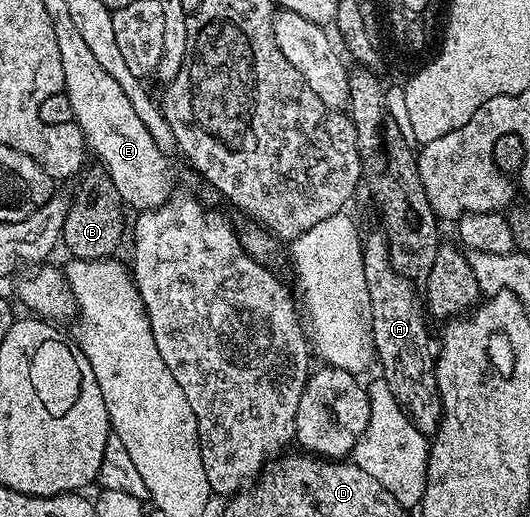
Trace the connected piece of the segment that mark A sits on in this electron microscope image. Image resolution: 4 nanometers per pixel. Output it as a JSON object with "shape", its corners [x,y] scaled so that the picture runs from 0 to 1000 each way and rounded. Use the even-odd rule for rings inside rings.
{"shape":[[[709,445],[709,449],[702,449],[696,455],[691,453],[689,460],[685,462],[685,515],[687,515],[687,542],[692,553],[692,565],[696,569],[696,584],[694,584],[694,617],[696,617],[696,640],[698,640],[698,660],[704,667],[704,679],[715,708],[721,712],[717,718],[719,729],[725,733],[725,739],[736,750],[738,758],[743,762],[745,772],[751,774],[755,785],[764,787],[764,793],[770,799],[770,809],[783,820],[783,826],[789,828],[792,836],[796,836],[802,845],[817,845],[823,838],[825,828],[830,824],[832,805],[836,801],[836,793],[832,789],[832,766],[826,758],[825,747],[825,731],[823,731],[823,718],[821,718],[821,683],[815,671],[811,673],[811,658],[808,654],[808,638],[804,634],[804,627],[800,623],[800,615],[796,611],[796,603],[800,605],[796,584],[792,584],[785,573],[785,565],[779,557],[783,553],[775,540],[760,536],[751,524],[743,518],[742,511],[736,509],[734,499],[734,476],[732,476],[732,462],[723,453],[723,447]]]}

